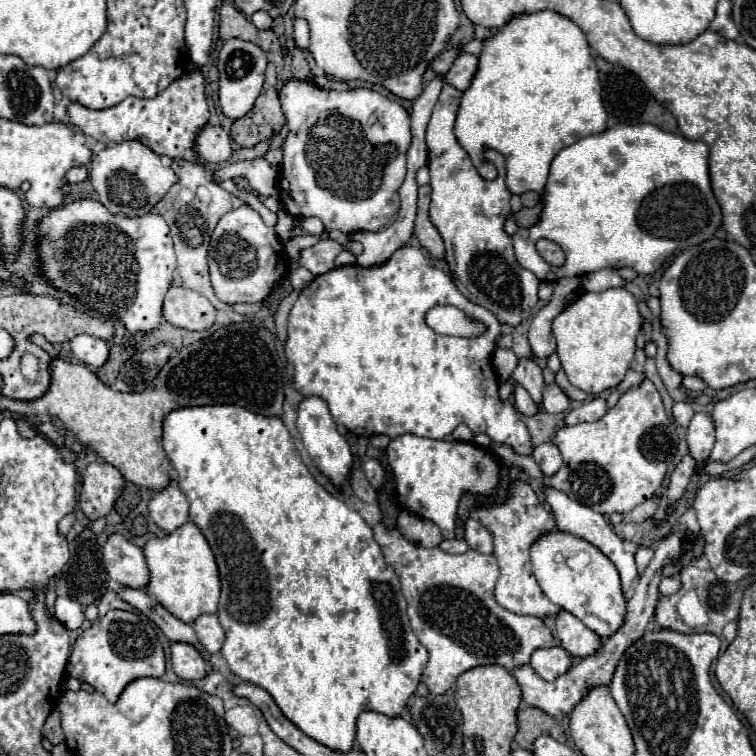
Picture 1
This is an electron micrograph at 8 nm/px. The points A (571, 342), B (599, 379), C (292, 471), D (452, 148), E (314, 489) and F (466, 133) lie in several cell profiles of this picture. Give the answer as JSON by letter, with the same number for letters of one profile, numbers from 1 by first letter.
{"A":1,"B":1,"C":2,"D":3,"E":2,"F":4}

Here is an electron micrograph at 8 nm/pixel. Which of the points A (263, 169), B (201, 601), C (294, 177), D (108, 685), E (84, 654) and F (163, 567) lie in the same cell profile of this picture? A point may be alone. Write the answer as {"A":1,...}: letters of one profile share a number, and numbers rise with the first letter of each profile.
{"A":1,"B":2,"C":3,"D":4,"E":4,"F":2}

